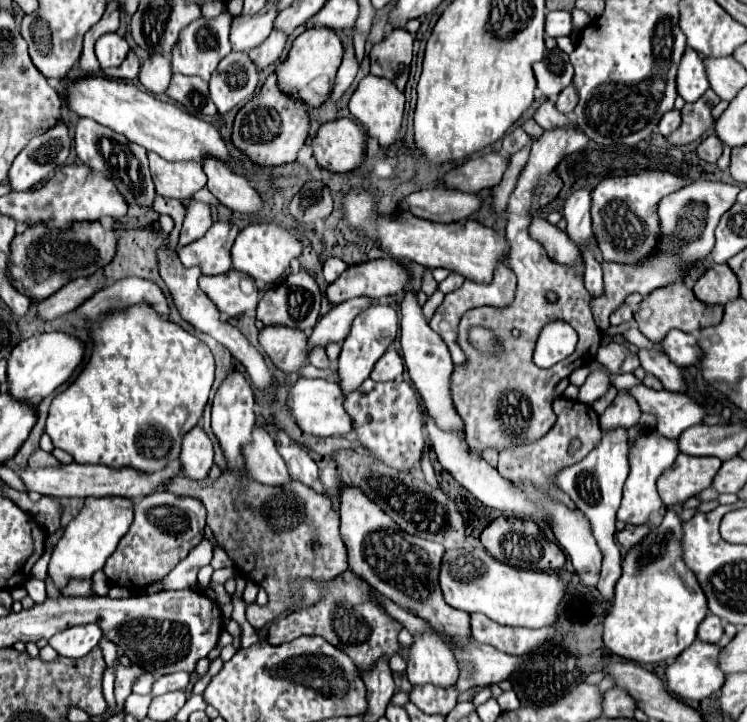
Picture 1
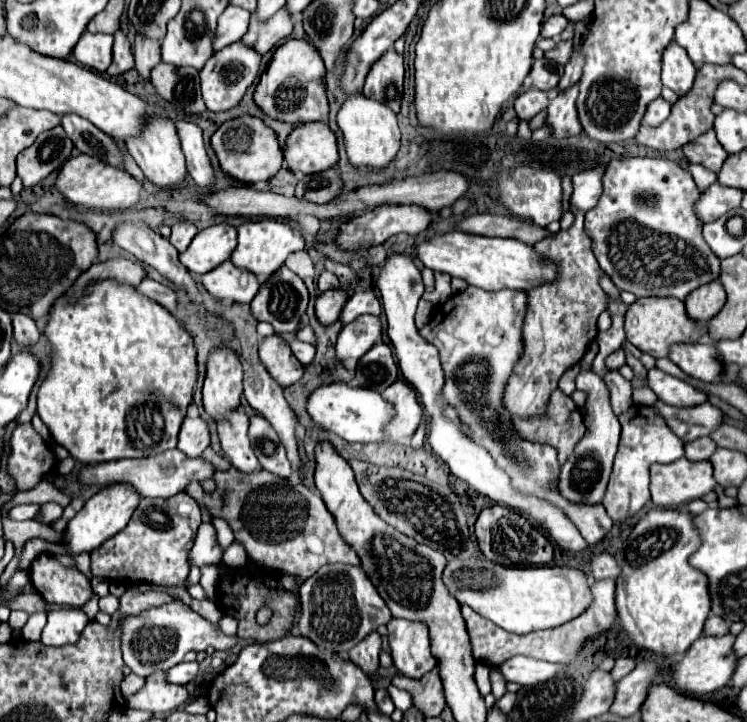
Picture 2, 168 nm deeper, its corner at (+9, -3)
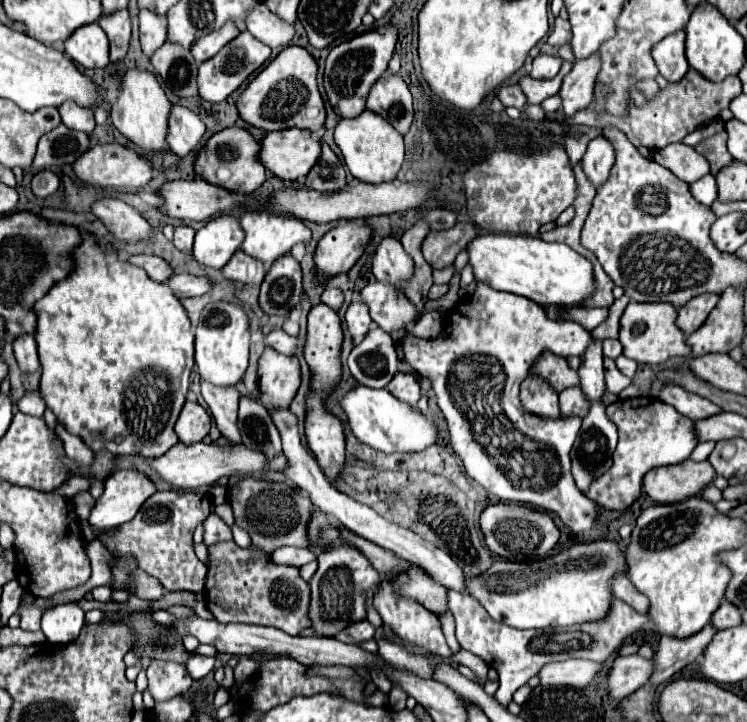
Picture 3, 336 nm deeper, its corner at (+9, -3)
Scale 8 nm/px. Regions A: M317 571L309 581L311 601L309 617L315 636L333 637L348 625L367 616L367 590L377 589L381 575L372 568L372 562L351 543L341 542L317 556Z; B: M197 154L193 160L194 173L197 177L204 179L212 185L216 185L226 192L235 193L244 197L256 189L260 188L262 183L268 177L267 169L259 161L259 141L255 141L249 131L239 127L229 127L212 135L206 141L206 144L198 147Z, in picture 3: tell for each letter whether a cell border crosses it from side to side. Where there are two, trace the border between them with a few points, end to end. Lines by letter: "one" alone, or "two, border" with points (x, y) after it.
A: one
B: one

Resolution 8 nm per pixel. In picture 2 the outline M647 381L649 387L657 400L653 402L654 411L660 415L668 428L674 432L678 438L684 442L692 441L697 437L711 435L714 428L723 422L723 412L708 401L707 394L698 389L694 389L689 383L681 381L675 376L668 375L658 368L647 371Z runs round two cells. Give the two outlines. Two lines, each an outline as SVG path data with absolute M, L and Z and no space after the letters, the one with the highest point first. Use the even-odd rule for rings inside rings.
M658 368L647 371L647 381L647 387L656 394L657 400L667 405L693 407L708 399L704 392Z
M656 400L651 407L684 442L711 435L714 428L723 422L723 412L708 400L693 407L667 405Z

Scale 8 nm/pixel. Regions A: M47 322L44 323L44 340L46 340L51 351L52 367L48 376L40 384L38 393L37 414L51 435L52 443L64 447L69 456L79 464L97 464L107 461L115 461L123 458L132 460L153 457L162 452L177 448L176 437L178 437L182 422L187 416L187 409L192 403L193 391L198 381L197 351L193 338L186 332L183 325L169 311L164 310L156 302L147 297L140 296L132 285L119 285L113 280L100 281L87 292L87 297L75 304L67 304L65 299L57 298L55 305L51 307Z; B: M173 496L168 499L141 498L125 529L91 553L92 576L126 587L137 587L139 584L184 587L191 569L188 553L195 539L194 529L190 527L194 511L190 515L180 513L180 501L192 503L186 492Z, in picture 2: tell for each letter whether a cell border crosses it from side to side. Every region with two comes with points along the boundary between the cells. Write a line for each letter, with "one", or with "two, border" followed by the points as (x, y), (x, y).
A: one
B: one

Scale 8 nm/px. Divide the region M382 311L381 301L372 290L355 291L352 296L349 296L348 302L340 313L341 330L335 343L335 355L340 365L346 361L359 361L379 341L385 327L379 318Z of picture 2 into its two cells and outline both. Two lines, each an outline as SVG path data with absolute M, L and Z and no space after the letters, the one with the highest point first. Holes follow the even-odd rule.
M372 290L355 291L352 296L349 296L348 302L342 309L339 322L341 322L341 326L348 325L358 316L365 314L380 316L382 311L381 301Z
M370 314L358 316L355 321L341 326L335 343L335 355L340 365L346 361L359 361L366 355L379 341L384 327L379 316Z

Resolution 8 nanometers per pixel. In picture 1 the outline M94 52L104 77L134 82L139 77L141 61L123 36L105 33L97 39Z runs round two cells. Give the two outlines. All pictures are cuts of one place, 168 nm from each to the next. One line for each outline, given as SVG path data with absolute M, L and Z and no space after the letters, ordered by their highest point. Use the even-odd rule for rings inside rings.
M116 33L103 34L97 39L94 46L94 52L102 72L108 68L120 66L129 50L130 45L126 39Z
M130 49L124 62L120 66L106 69L103 71L103 75L104 77L117 81L134 82L139 77L140 65L140 58L138 58L134 50Z

